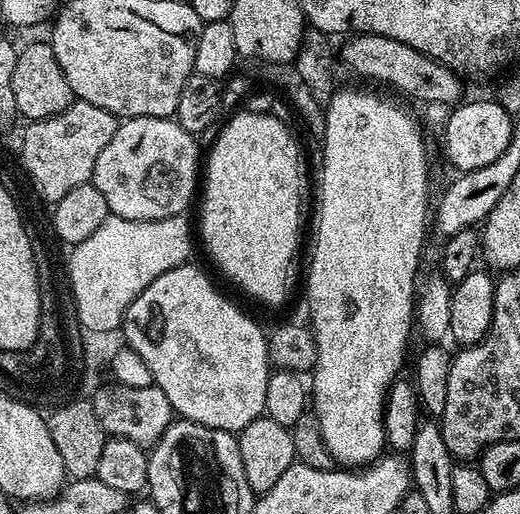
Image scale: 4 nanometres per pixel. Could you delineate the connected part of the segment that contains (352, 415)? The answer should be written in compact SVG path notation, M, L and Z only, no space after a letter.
M344 88L333 91L332 99L327 105L328 113L324 116L324 165L320 168L320 221L316 224L316 241L312 244L312 261L308 264L308 316L312 336L316 339L316 367L310 373L310 404L314 409L315 416L320 419L320 429L322 438L330 450L333 461L337 465L347 466L356 470L361 466L367 466L373 460L379 460L386 448L384 439L384 401L388 399L388 390L396 383L401 375L400 367L404 364L404 355L408 352L408 339L414 336L414 313L416 311L416 300L418 297L418 284L416 286L416 271L420 268L420 251L424 248L424 231L430 228L430 204L428 208L428 152L424 149L424 136L420 133L420 128L416 125L416 120L404 108L399 108L396 104L391 104L384 96L379 96L376 92L367 92L364 88Z

